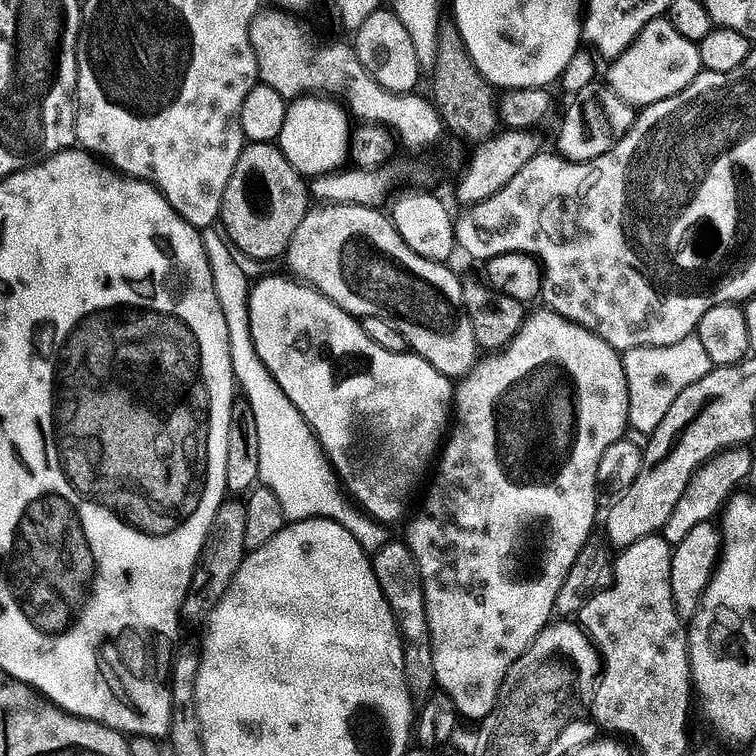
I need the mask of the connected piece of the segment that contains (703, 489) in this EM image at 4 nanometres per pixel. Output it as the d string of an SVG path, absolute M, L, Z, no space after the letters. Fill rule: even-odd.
M747 447L731 448L720 452L710 462L706 462L690 478L690 486L686 486L686 494L674 506L674 514L670 514L670 522L666 522L663 530L663 538L667 544L673 546L682 542L698 526L713 523L725 511L725 507L739 489L739 484L752 472L752 456Z

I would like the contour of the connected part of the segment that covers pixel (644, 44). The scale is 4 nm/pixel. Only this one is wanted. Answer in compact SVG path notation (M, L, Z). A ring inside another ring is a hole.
M667 17L650 22L632 47L607 68L607 85L625 102L635 108L654 106L682 93L703 73L699 45L683 38Z

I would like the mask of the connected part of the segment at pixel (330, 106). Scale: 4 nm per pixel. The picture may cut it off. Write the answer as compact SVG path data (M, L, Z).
M305 96L291 101L286 114L286 126L282 126L278 148L284 153L290 166L305 178L338 172L349 163L348 120L350 121L349 113L335 99Z

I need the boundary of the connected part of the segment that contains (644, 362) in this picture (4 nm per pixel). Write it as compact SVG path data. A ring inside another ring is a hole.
M687 339L666 348L636 348L624 360L624 369L632 402L628 411L629 425L634 432L636 430L642 436L649 436L662 424L663 418L666 418L671 406L678 400L678 394L682 394L686 386L694 386L694 382L704 377L706 357L703 352L696 350L691 339Z

